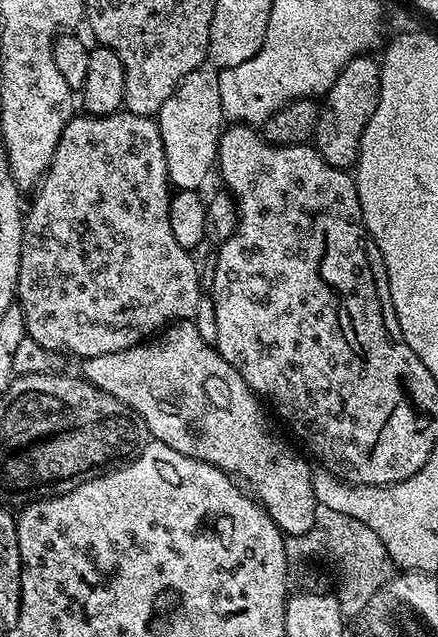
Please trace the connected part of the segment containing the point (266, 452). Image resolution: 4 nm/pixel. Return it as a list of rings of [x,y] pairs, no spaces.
[[[196,322],[169,324],[147,342],[118,350],[114,354],[87,357],[83,364],[84,379],[96,388],[103,388],[105,392],[114,394],[118,402],[126,402],[126,406],[133,408],[146,422],[152,440],[161,440],[178,450],[178,454],[186,454],[195,460],[213,464],[215,468],[239,478],[250,489],[260,507],[268,511],[268,516],[285,537],[304,535],[310,530],[317,506],[312,493],[313,465],[307,464],[272,429],[272,424],[264,413],[265,405],[261,397],[252,392],[250,386],[246,386],[242,374],[238,374],[238,370],[234,370],[234,366],[230,366],[230,362],[226,362],[226,358],[222,358],[222,354],[209,341],[208,344],[204,341]]]

